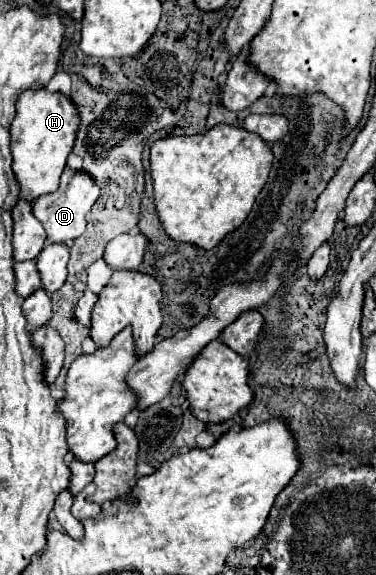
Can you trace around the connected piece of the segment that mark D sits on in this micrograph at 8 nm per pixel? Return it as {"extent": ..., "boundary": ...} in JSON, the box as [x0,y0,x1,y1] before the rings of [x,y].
{"extent":[33,169,101,243],"boundary":[[[65,169],[61,175],[61,185],[55,193],[43,195],[33,203],[33,215],[43,223],[45,231],[47,231],[47,239],[53,243],[69,243],[75,241],[77,237],[81,237],[85,233],[87,227],[87,213],[91,211],[93,203],[97,201],[101,189],[99,185],[91,179],[91,175],[87,175],[85,171],[73,171],[73,169]]]}

